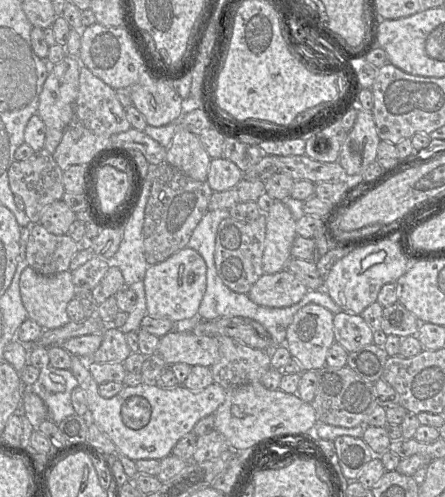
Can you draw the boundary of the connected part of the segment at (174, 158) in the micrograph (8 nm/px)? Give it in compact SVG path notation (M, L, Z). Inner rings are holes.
M178 121L177 130L166 148L165 162L196 181L206 181L211 158L199 135L179 127Z

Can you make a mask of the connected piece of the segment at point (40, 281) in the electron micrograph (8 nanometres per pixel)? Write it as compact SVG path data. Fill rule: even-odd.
M28 266L20 276L19 286L28 318L43 330L59 328L70 322L67 306L75 297L70 270L55 275L41 275Z

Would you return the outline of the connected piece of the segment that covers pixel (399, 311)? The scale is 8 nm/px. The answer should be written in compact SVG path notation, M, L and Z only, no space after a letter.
M399 301L383 308L381 328L384 333L400 338L417 335L420 322Z

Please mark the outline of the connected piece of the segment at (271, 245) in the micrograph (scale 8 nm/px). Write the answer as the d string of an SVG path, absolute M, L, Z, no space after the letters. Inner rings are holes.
M275 200L266 213L266 235L262 258L264 274L285 269L291 258L291 247L297 236L296 221L283 201Z

